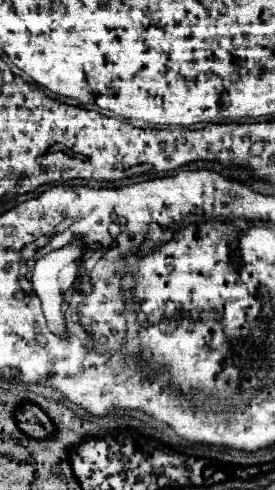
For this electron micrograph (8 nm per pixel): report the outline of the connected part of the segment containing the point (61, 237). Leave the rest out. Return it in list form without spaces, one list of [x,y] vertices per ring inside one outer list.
[[[66,229],[64,233],[60,233],[50,237],[48,243],[44,247],[37,249],[34,256],[35,259],[41,258],[42,256],[54,250],[64,247],[73,239],[73,234],[74,233],[70,229]]]

